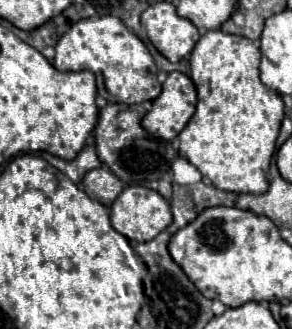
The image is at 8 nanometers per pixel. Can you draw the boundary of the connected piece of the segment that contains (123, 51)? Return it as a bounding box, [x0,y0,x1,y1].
[52,16,160,104]

